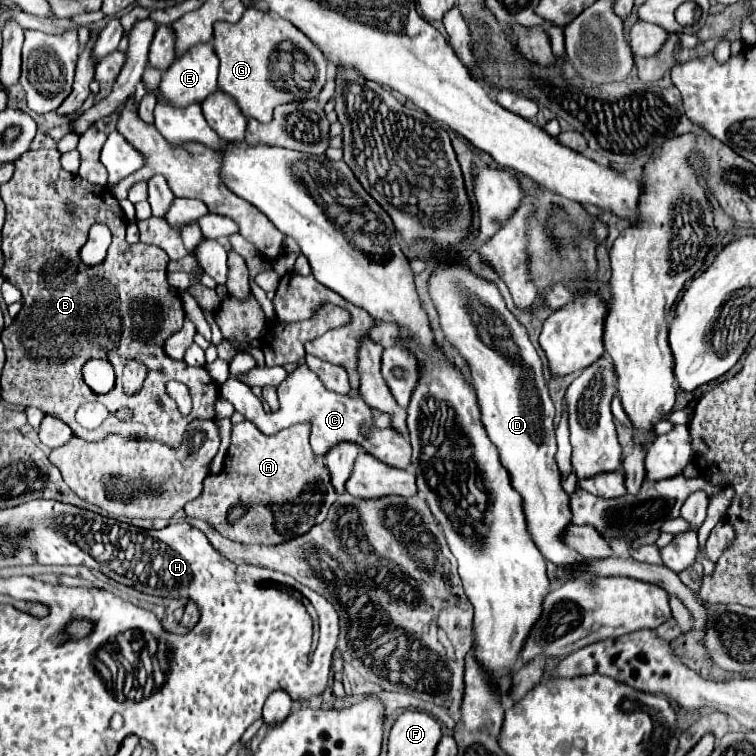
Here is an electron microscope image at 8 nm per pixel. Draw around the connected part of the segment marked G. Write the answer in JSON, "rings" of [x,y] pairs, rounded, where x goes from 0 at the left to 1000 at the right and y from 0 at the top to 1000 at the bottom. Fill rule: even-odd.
{"rings":[[[327,12],[313,30],[287,28],[282,52],[292,81],[290,118],[306,126],[324,155],[358,160],[361,144],[382,134],[419,128],[430,112],[433,78],[390,33],[356,15]]]}

